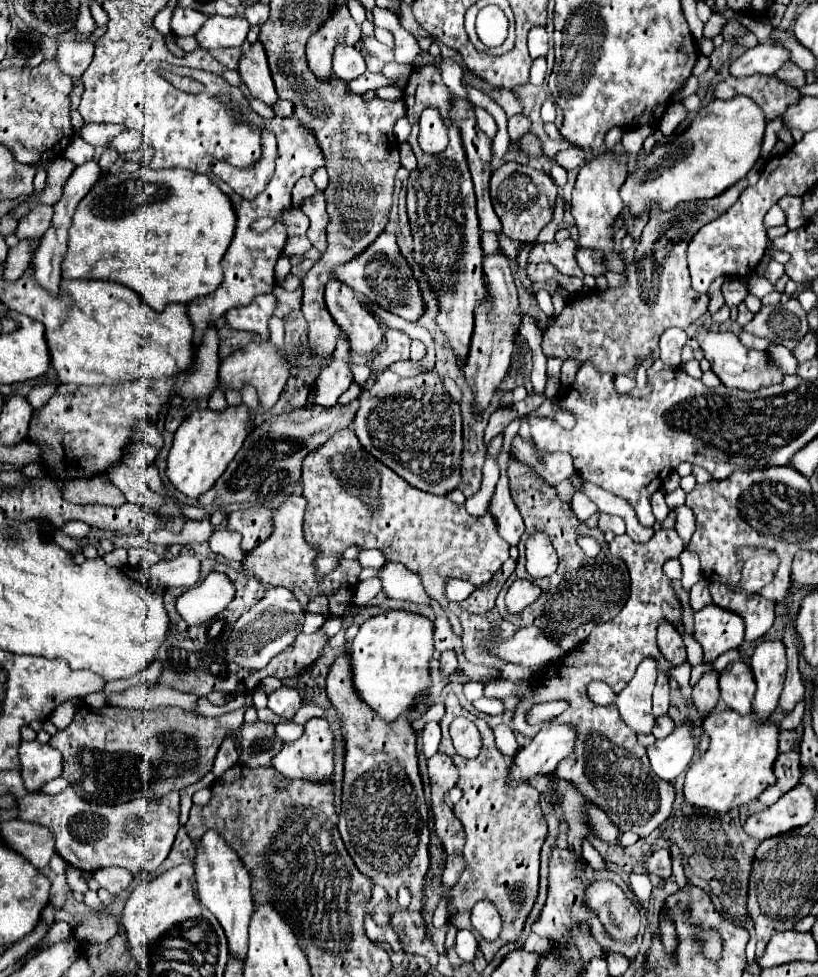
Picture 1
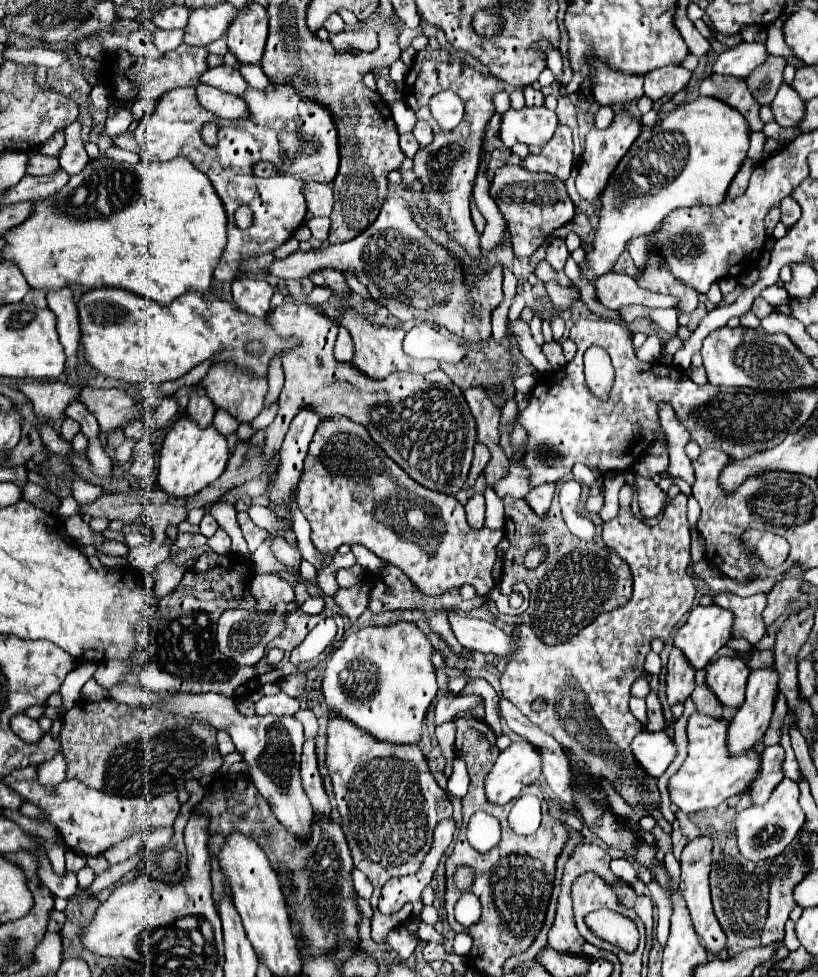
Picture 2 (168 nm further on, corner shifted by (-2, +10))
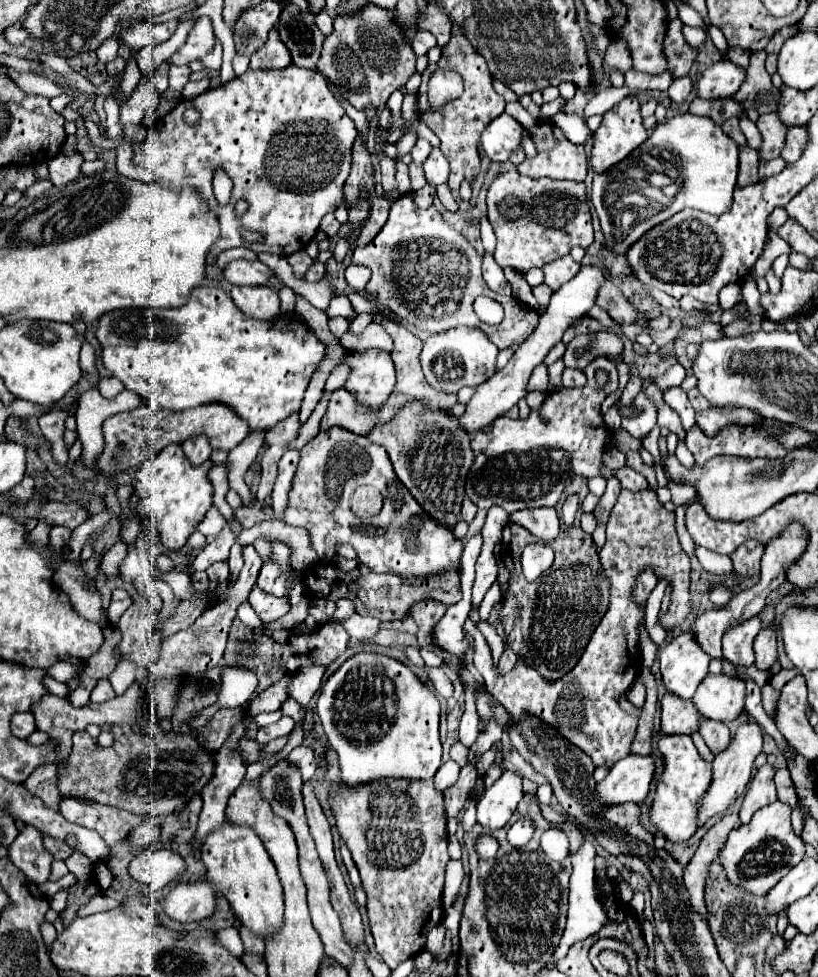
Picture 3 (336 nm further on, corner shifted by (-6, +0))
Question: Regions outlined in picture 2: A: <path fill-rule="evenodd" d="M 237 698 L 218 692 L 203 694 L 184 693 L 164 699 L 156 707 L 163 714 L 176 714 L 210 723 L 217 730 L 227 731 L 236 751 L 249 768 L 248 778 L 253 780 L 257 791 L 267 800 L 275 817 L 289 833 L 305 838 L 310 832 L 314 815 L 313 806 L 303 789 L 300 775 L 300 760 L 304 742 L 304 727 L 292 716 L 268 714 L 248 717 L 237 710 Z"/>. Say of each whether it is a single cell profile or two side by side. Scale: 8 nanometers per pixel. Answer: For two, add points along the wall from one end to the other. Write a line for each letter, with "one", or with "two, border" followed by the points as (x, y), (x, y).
A: one

